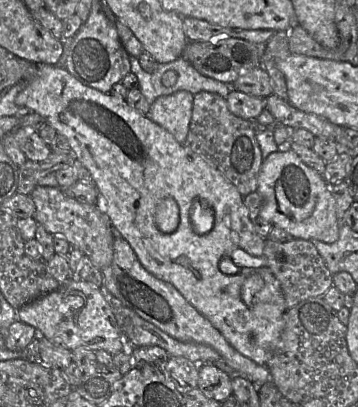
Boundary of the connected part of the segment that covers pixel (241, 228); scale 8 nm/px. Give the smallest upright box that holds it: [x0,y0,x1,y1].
[16,64,287,365]

